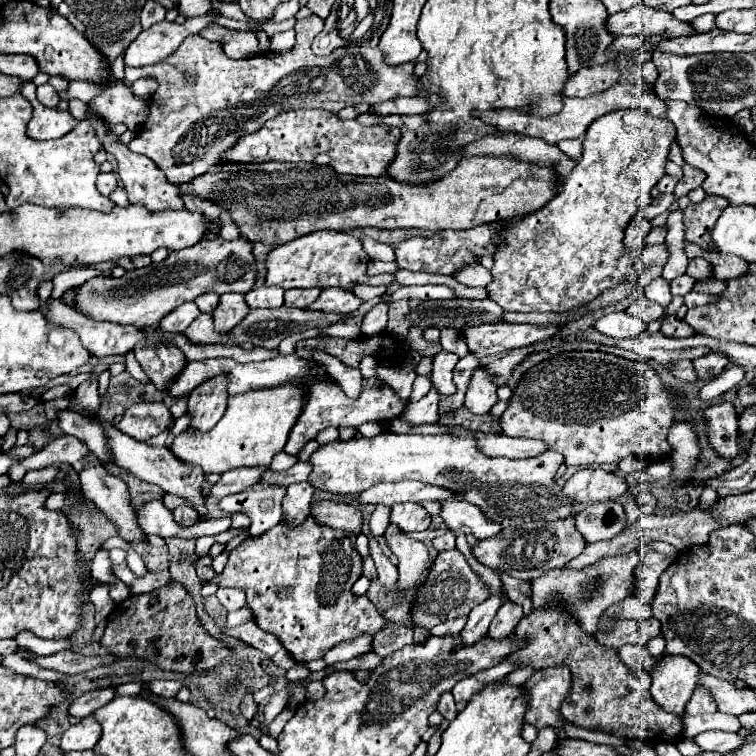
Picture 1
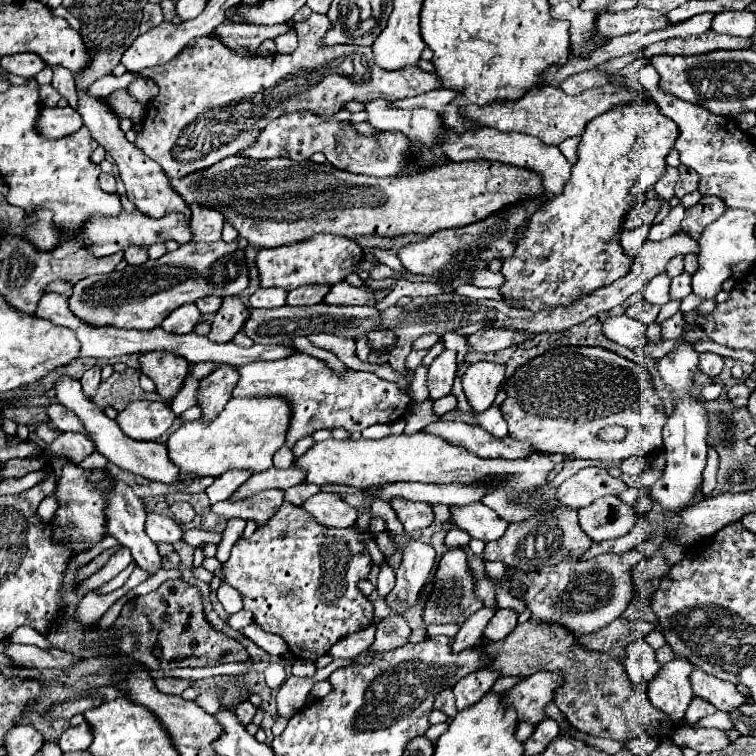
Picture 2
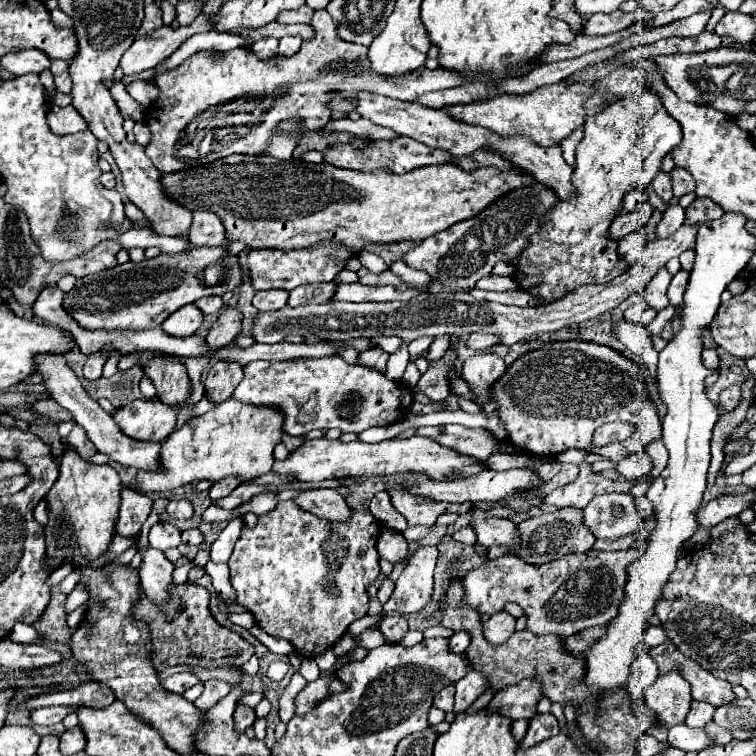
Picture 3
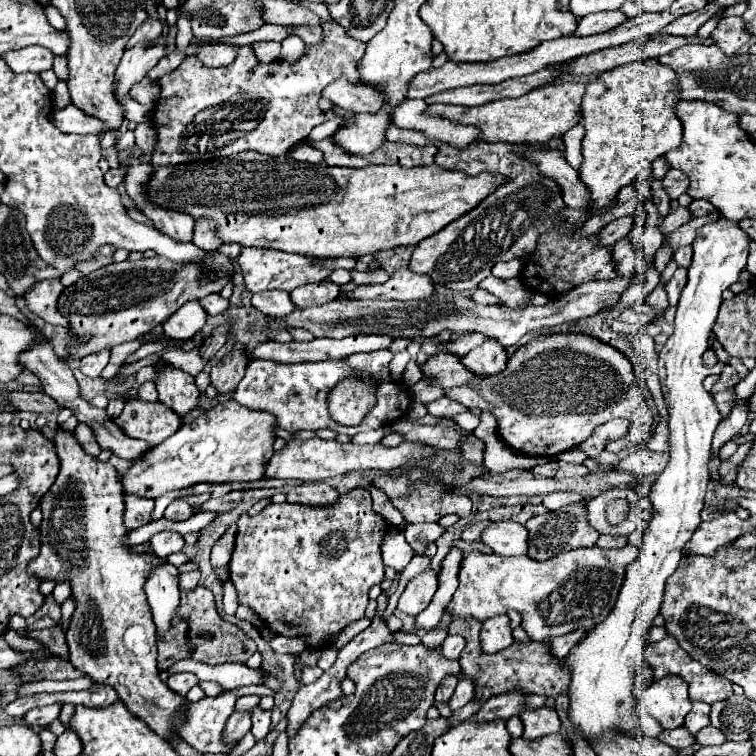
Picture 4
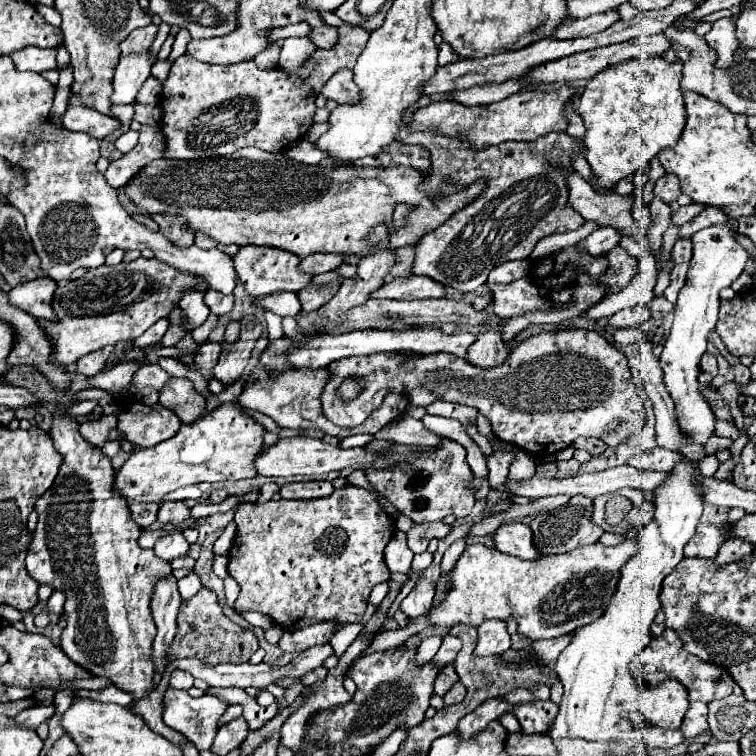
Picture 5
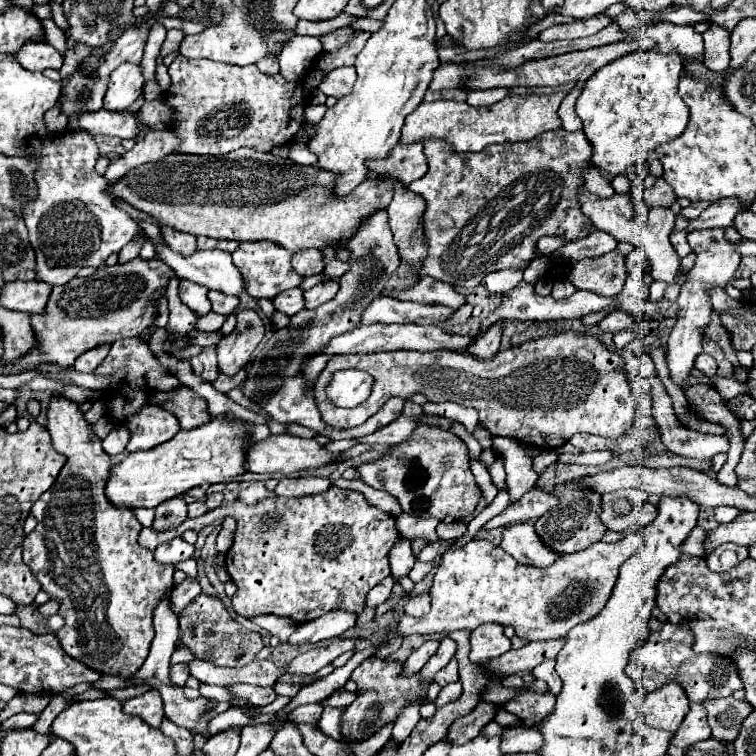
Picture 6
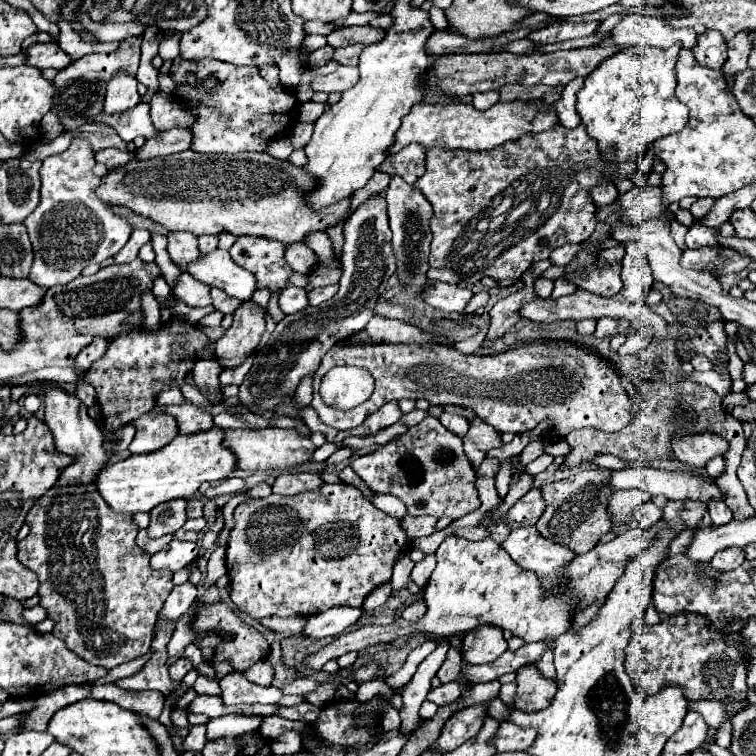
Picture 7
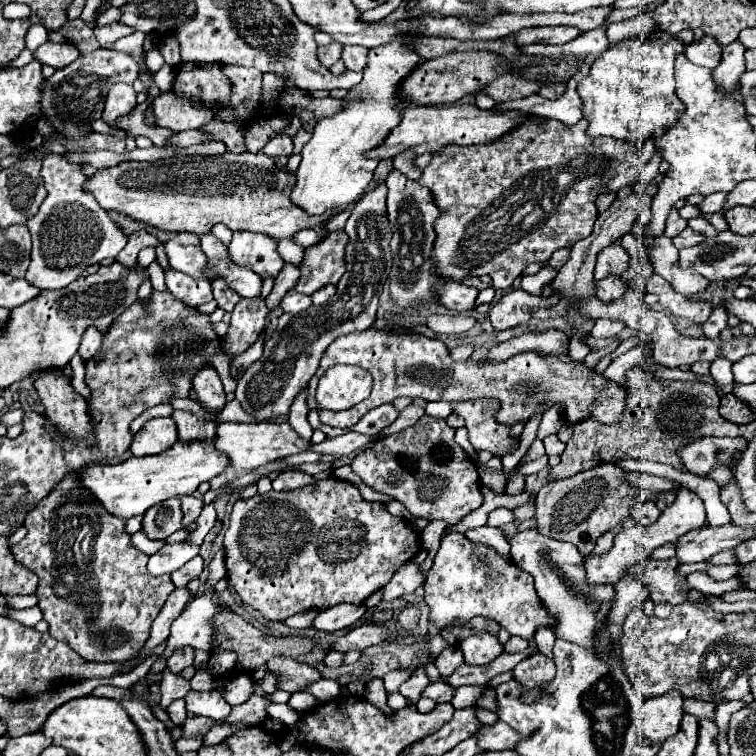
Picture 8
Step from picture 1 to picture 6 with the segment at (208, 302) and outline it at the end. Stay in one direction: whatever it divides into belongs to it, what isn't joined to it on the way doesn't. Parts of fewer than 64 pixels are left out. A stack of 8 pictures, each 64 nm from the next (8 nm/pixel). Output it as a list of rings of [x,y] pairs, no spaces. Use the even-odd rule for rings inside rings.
[[[216,290],[208,292],[208,300],[212,304],[212,312],[224,314],[224,316],[230,316],[234,312],[234,308],[238,306],[238,296],[226,296]]]

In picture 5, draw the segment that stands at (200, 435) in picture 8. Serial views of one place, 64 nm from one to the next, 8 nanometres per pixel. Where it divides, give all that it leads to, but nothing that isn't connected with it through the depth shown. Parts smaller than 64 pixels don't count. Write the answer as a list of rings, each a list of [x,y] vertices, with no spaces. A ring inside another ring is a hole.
[[[170,378],[160,390],[160,404],[176,412],[184,424],[192,424],[198,416],[204,414],[206,400],[196,392],[194,384],[188,378]]]

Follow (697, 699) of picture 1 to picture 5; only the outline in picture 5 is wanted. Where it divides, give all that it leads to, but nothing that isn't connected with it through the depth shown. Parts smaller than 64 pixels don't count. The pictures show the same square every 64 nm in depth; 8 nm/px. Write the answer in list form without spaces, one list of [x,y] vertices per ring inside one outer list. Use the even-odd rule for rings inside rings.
[[[690,702],[690,708],[688,708],[688,712],[684,716],[684,722],[680,726],[686,740],[692,740],[698,734],[702,734],[704,730],[708,730],[706,716],[708,716],[708,706],[704,702]]]

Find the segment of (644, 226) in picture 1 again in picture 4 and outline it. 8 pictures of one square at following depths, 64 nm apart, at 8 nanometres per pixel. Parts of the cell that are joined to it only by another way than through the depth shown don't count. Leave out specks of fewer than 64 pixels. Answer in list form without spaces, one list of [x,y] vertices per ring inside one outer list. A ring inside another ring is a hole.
[[[622,238],[614,244],[614,262],[618,266],[618,276],[628,276],[636,262],[640,260],[640,252],[636,250],[630,238]]]

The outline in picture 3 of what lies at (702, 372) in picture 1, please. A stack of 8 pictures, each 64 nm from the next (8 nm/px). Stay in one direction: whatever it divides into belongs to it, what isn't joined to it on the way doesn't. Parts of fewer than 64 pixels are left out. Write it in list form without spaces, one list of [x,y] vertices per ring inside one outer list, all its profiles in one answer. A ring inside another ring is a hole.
[[[704,350],[702,352],[702,362],[708,370],[718,370],[720,368],[720,358],[718,358],[716,350]]]

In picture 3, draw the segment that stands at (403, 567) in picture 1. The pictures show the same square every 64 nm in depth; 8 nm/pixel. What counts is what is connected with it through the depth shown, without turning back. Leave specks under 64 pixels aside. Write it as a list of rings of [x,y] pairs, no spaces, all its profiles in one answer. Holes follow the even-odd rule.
[[[418,546],[406,558],[406,566],[396,580],[396,588],[388,602],[386,610],[396,610],[400,614],[418,612],[430,602],[432,596],[432,574],[436,567],[439,551],[436,546]]]

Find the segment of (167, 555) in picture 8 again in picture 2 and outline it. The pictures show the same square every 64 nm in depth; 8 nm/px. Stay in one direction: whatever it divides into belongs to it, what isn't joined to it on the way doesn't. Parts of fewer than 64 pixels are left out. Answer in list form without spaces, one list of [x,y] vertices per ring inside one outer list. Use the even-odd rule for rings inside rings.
[[[148,512],[148,516],[146,516],[146,534],[154,542],[174,544],[174,542],[182,540],[184,530],[172,518],[168,518],[164,514],[158,514],[158,512]]]

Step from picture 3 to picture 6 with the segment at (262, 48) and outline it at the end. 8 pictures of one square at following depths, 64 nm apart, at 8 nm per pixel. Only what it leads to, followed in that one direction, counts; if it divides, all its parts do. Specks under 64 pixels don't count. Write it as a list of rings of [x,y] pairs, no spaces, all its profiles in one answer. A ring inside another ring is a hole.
[[[264,56],[262,60],[256,62],[256,66],[268,76],[268,74],[276,74],[278,72],[278,58],[276,56]]]

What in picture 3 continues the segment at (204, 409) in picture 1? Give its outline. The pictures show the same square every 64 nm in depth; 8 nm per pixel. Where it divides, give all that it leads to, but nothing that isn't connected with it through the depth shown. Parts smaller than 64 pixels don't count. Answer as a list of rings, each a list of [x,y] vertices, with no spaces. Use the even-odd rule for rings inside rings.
[[[214,364],[208,372],[204,382],[204,392],[210,398],[212,406],[222,404],[234,392],[234,388],[242,380],[242,366],[240,364]]]

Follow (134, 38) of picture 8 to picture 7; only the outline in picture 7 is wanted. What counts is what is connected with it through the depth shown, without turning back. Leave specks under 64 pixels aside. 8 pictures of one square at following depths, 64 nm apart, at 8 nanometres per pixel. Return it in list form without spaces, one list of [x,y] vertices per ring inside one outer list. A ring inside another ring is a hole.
[[[60,16],[60,20],[58,20],[56,24],[58,24],[60,30],[62,30],[60,46],[62,46],[62,50],[72,58],[72,62],[76,62],[76,60],[80,60],[82,56],[92,54],[92,52],[114,52],[116,48],[118,48],[118,42],[110,42],[110,44],[102,44],[102,42],[98,42],[98,44],[88,44],[88,42],[82,42],[82,44],[80,44],[80,36],[76,34],[76,30],[72,30],[72,26],[70,26],[68,20],[64,20],[64,18]]]

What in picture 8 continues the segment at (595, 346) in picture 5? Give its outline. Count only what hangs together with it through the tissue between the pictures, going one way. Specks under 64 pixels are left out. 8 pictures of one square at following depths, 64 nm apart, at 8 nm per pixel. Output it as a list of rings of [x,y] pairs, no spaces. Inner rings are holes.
[[[368,328],[364,332],[340,336],[328,346],[328,352],[320,360],[320,368],[316,376],[312,376],[308,384],[310,408],[316,408],[314,392],[320,376],[324,374],[324,370],[328,370],[334,364],[356,364],[360,368],[366,368],[374,376],[372,394],[358,406],[342,412],[320,408],[320,420],[336,428],[354,426],[368,410],[392,402],[398,396],[424,398],[428,402],[432,400],[460,402],[460,400],[492,398],[500,402],[500,410],[496,412],[494,420],[506,426],[514,426],[516,422],[526,424],[534,416],[540,404],[544,404],[546,410],[550,410],[552,406],[560,406],[562,418],[572,426],[590,418],[610,426],[624,418],[624,406],[626,406],[624,386],[604,378],[594,368],[586,366],[584,360],[574,362],[568,354],[544,356],[540,352],[518,352],[504,362],[476,362],[472,358],[464,362],[454,362],[450,358],[448,348],[440,340],[432,340],[414,332],[396,336],[390,332],[376,332],[374,328]]]

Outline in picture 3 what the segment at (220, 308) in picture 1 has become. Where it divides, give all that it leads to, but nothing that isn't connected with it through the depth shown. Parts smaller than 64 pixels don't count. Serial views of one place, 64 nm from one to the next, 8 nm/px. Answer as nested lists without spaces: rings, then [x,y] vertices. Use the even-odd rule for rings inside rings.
[[[224,308],[218,316],[218,320],[212,324],[206,342],[210,348],[222,348],[224,344],[230,344],[242,328],[242,312],[236,308]]]

